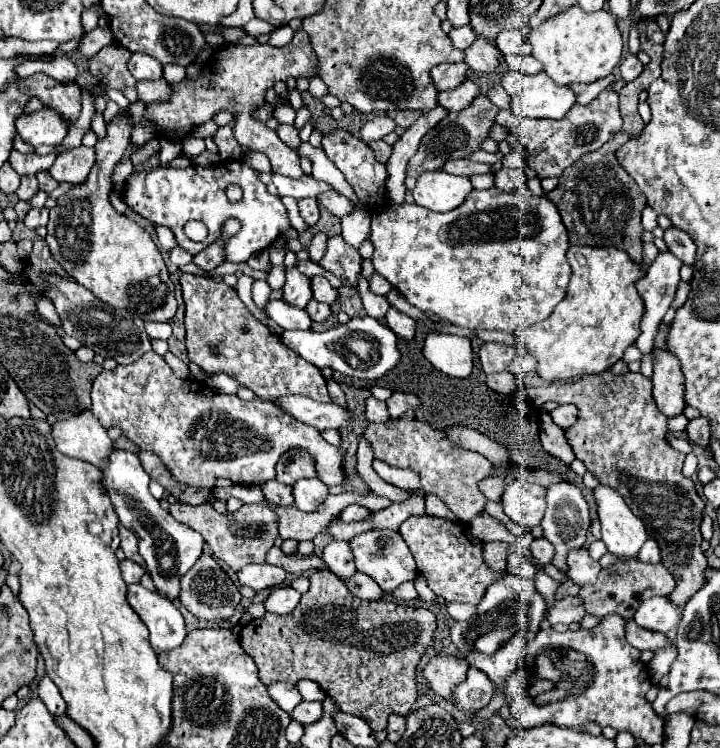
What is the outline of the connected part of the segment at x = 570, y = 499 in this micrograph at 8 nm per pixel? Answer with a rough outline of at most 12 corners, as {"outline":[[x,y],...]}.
{"outline":[[568,482],[548,486],[544,538],[552,564],[566,572],[566,554],[584,546],[588,504]]}

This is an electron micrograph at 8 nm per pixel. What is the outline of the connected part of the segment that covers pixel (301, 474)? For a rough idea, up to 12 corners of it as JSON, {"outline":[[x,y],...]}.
{"outline":[[288,450],[276,464],[276,480],[292,486],[316,478],[314,460]]}

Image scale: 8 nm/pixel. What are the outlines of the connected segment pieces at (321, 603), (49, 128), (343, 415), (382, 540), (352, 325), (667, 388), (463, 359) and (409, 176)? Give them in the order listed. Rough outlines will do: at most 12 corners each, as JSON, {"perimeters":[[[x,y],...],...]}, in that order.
{"perimeters":[[[328,570],[240,630],[260,680],[316,682],[386,728],[416,702],[436,616]],[[42,108],[16,120],[24,142],[58,146],[68,134],[58,112]],[[306,396],[272,400],[282,412],[316,430],[342,430],[348,408]],[[394,530],[350,540],[358,572],[384,592],[418,578],[408,544]],[[370,316],[326,332],[286,330],[292,352],[374,380],[400,360],[394,332]],[[654,348],[652,396],[674,418],[684,410],[684,376],[670,350]],[[430,334],[424,356],[452,378],[472,372],[470,338]],[[476,96],[420,142],[406,190],[426,170],[464,158],[488,138],[498,108]]]}

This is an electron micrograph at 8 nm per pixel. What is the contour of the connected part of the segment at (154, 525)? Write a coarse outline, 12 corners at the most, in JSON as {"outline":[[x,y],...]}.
{"outline":[[136,454],[100,468],[120,524],[156,590],[174,600],[204,538],[148,490]]}

